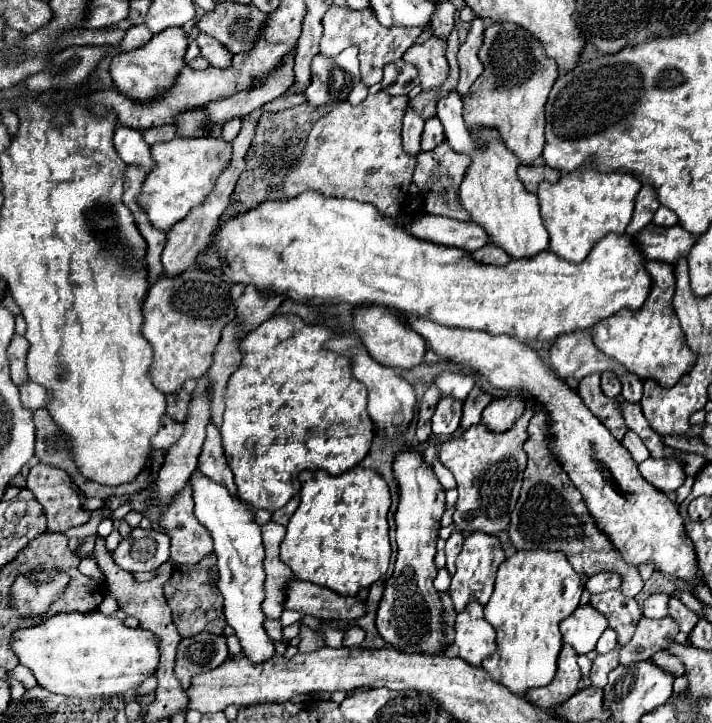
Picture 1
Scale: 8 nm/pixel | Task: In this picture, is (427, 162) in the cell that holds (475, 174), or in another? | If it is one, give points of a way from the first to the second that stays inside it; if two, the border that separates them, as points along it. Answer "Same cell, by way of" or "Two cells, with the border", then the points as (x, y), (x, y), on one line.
Two cells, with the border (445, 140), (448, 140), (450, 147), (456, 153), (469, 157), (468, 169), (466, 169), (464, 180), (460, 185), (459, 196), (460, 203), (470, 214)

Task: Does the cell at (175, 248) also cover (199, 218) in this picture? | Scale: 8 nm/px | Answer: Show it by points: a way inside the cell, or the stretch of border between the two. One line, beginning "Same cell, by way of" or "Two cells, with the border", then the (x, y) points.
Same cell, by way of (189, 236)

